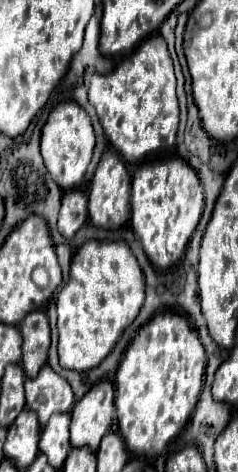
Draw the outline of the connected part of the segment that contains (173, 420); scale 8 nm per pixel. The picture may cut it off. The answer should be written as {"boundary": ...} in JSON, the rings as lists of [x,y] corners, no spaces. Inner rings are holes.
{"boundary":[[[157,313],[143,325],[127,347],[115,375],[117,427],[129,451],[139,455],[161,455],[167,443],[187,425],[205,375],[205,351],[179,313]]]}

